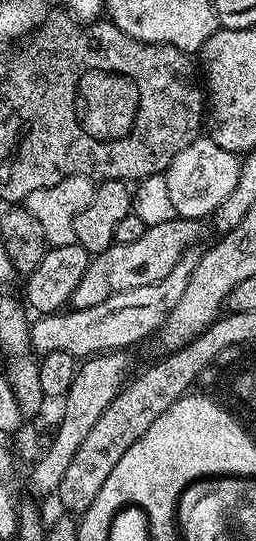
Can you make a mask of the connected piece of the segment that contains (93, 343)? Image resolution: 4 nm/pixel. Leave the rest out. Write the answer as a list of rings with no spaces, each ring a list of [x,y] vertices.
[[[190,251],[171,267],[171,275],[159,279],[159,283],[147,283],[147,287],[135,287],[135,291],[123,291],[103,299],[95,307],[73,309],[59,313],[41,315],[32,322],[29,330],[29,343],[32,352],[44,355],[51,351],[67,351],[67,355],[78,359],[88,359],[98,353],[125,351],[128,345],[137,345],[144,337],[158,332],[165,324],[169,313],[183,299],[191,271],[195,271],[198,254]]]

